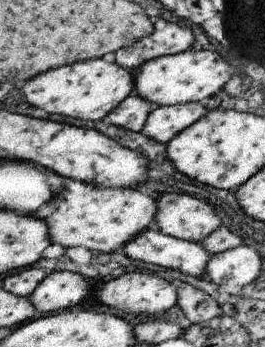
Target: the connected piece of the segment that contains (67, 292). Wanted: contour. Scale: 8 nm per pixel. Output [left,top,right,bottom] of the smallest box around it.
[29,272,86,313]

